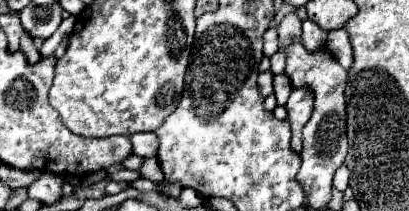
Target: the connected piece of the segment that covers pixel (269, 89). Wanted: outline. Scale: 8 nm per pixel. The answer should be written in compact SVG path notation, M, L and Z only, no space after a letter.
M271 71L259 75L259 91L261 91L263 97L273 93L273 75L271 75Z

